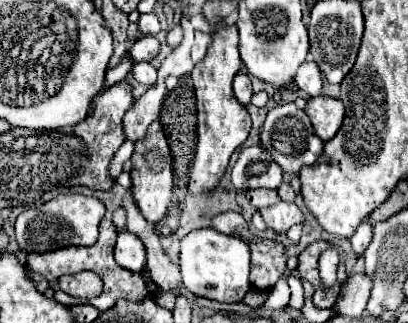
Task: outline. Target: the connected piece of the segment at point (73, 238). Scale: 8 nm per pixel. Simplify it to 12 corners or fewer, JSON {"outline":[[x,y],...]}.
{"outline":[[78,193],[16,219],[24,253],[88,247],[104,203]]}

